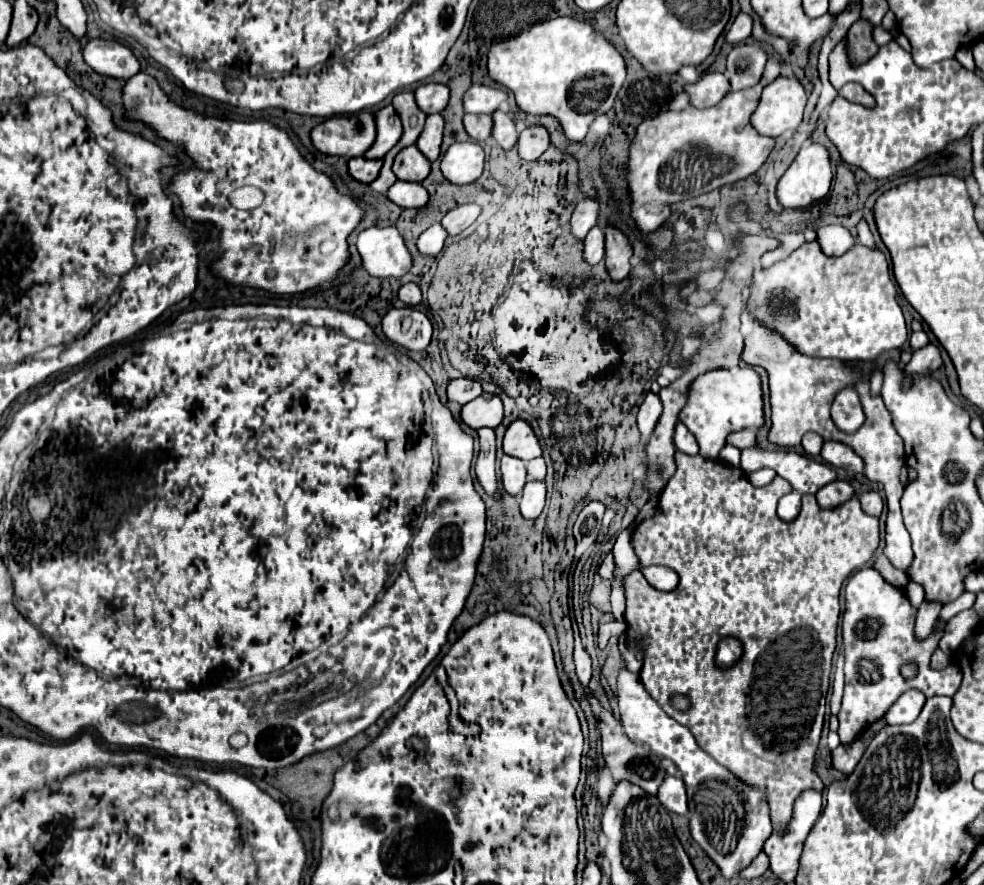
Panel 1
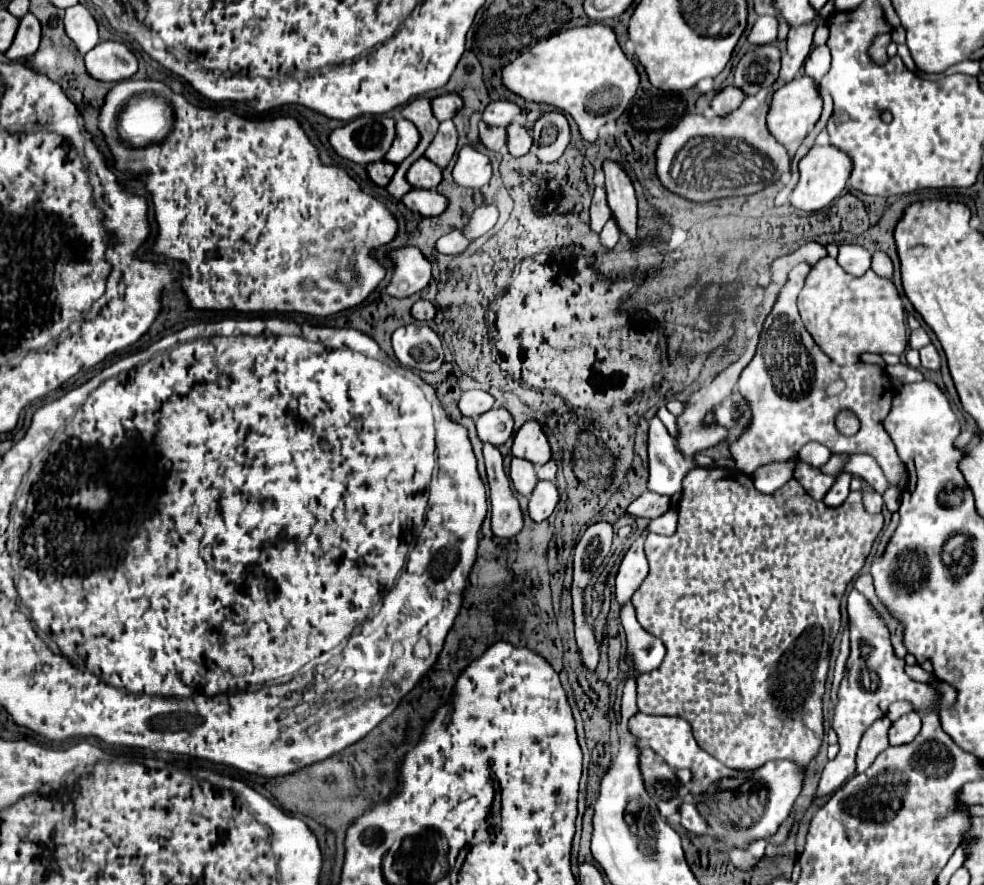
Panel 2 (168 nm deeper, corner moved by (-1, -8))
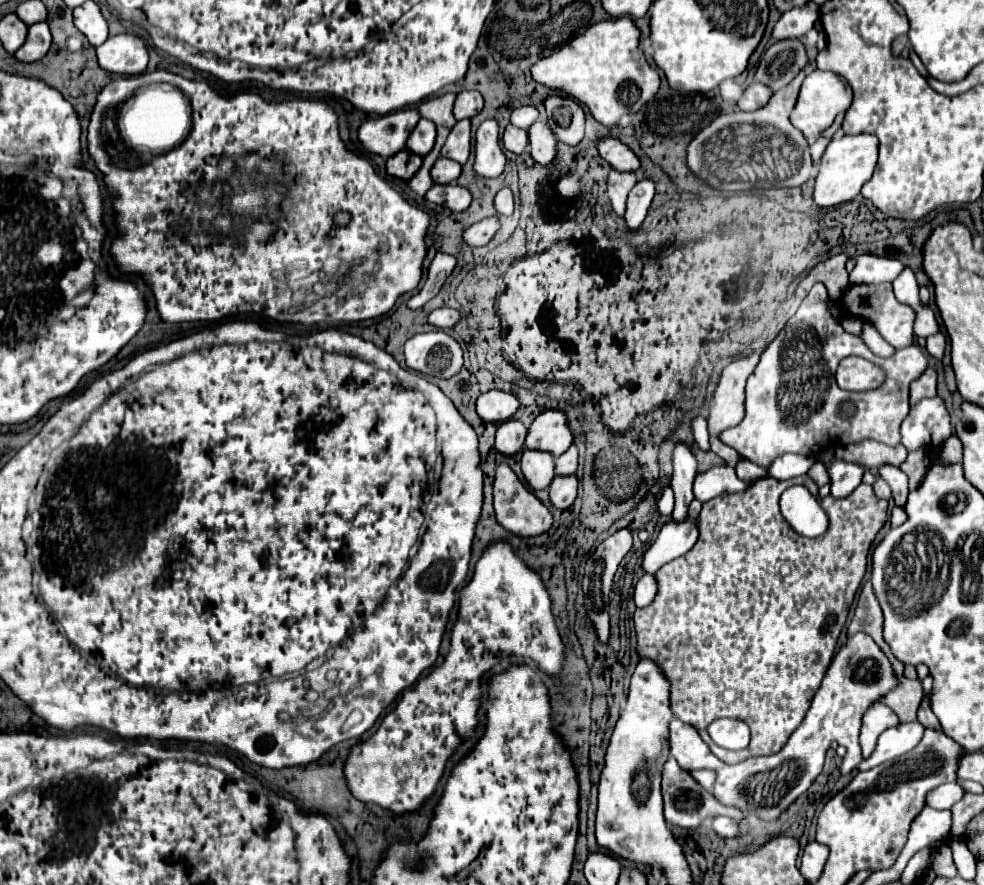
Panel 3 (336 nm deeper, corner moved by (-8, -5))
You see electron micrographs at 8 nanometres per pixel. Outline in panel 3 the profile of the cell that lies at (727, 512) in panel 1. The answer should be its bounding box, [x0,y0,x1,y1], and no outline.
[634,475,888,763]

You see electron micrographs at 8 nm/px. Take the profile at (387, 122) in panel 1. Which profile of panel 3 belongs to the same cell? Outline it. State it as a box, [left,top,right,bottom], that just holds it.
[406,119,436,155]

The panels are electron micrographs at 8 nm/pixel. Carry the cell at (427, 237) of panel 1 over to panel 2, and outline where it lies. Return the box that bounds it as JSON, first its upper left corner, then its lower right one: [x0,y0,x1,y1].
[437,230,471,256]

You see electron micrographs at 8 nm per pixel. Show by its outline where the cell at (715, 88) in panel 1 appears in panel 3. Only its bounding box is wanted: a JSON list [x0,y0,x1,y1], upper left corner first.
[736,83,772,111]

